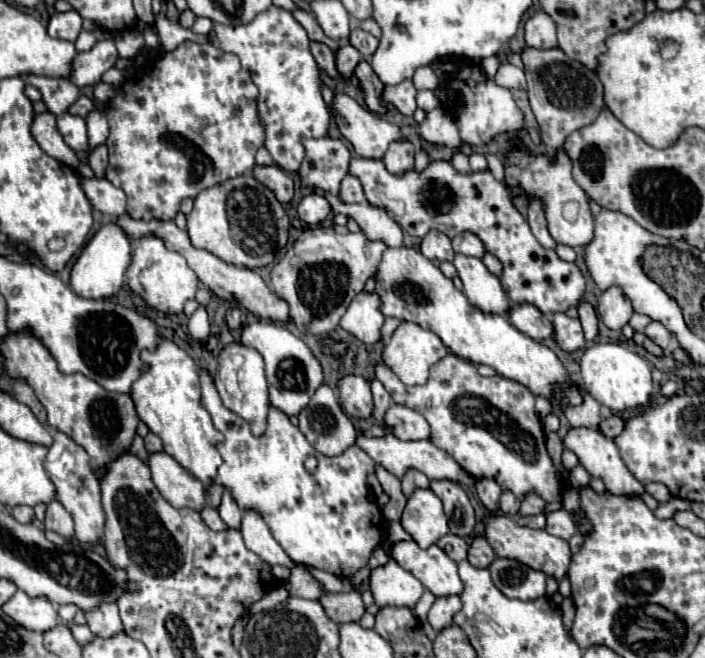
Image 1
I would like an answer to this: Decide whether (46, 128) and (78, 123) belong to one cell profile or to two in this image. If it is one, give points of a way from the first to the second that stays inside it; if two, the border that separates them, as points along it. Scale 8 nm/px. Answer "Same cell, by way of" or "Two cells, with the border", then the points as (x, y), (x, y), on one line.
Two cells, with the border (57, 116), (57, 126), (60, 135), (64, 138), (66, 145), (77, 152)

